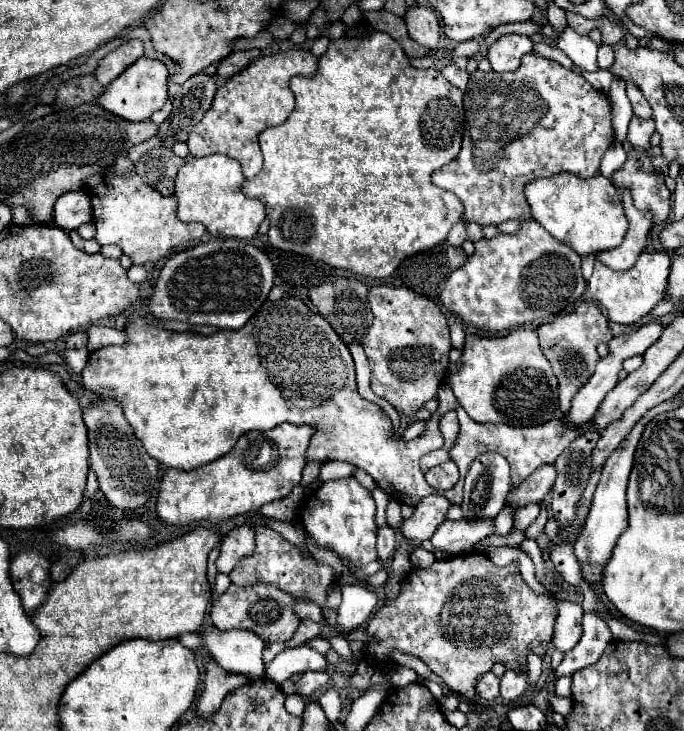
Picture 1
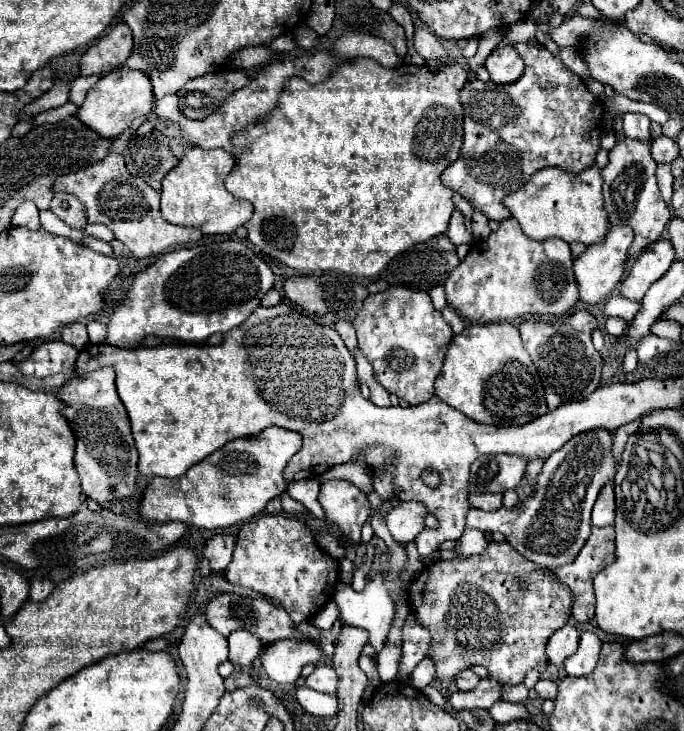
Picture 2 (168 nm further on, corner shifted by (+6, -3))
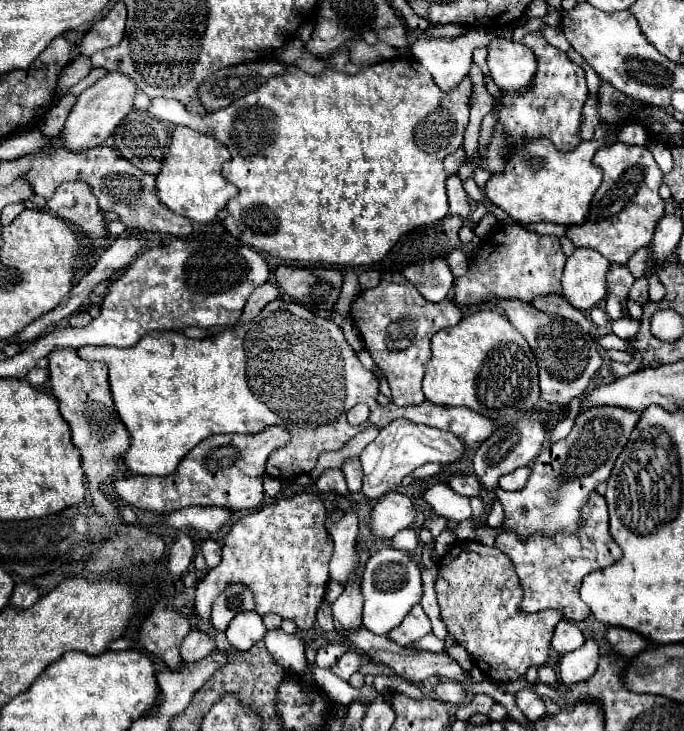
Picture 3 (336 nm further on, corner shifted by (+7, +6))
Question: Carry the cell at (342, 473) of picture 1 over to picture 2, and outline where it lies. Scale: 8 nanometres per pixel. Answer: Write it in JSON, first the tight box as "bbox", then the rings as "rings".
{"bbox":[288,479,322,519],"rings":[[[308,479],[308,481],[292,481],[288,485],[288,495],[300,501],[314,517],[322,519],[322,509],[312,509],[312,503],[316,503],[316,495],[320,491],[320,479]]]}

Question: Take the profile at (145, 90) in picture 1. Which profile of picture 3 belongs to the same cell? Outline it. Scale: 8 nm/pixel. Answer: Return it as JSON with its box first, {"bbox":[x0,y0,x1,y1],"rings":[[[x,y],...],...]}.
{"bbox":[61,74,135,152],"rings":[[[105,74],[101,80],[97,80],[91,88],[81,92],[77,98],[77,104],[67,116],[67,122],[61,130],[63,146],[71,152],[83,152],[95,146],[101,146],[117,128],[117,124],[133,110],[133,96],[135,96],[135,82],[125,78],[125,74]]]}

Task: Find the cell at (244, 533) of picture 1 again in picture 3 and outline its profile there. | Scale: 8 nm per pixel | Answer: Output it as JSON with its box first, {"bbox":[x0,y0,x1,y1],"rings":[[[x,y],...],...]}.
{"bbox":[201,540,221,568],"rings":[[[205,540],[201,544],[201,554],[203,554],[205,564],[209,568],[215,568],[221,562],[221,546],[217,542],[213,542],[213,540]]]}

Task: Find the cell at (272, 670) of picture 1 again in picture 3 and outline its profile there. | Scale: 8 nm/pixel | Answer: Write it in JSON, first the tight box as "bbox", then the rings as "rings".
{"bbox":[263,628,311,674],"rings":[[[281,628],[269,630],[263,638],[269,654],[283,666],[287,672],[303,674],[305,668],[311,668],[305,658],[305,640],[297,634],[285,634]]]}

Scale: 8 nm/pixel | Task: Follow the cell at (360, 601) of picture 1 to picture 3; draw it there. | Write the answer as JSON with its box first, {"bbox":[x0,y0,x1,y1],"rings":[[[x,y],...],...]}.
{"bbox":[363,548,423,634],"rings":[[[381,548],[365,564],[363,576],[363,624],[375,634],[389,634],[395,626],[403,622],[409,610],[421,600],[423,582],[421,566],[409,552],[397,548]]]}

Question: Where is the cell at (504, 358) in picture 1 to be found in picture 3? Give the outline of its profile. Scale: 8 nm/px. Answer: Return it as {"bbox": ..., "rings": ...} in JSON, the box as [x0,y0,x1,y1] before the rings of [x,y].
{"bbox":[423,310,541,422],"rings":[[[479,310],[431,338],[431,360],[425,364],[423,394],[433,404],[465,406],[485,418],[507,422],[541,402],[537,362],[527,340],[501,312]]]}

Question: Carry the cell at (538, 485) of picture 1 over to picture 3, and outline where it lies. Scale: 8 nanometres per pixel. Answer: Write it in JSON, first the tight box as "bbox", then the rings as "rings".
{"bbox":[449,474,479,496],"rings":[[[453,474],[449,476],[449,486],[451,490],[455,490],[457,494],[463,494],[463,496],[479,496],[479,480],[473,476],[473,474]]]}

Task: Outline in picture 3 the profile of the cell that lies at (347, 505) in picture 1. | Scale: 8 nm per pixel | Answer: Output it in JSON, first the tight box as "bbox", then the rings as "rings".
{"bbox":[317,468,347,494],"rings":[[[327,468],[321,472],[321,476],[317,478],[317,488],[321,492],[337,492],[337,494],[347,494],[347,484],[345,484],[345,476],[339,468]]]}

